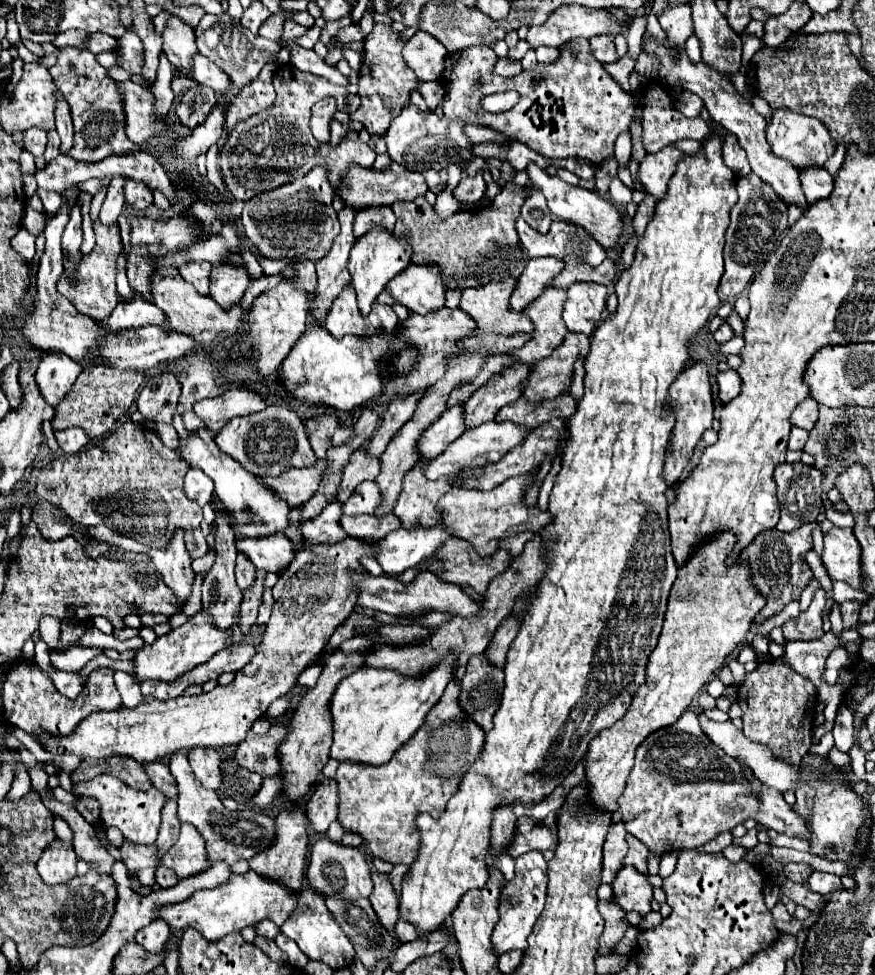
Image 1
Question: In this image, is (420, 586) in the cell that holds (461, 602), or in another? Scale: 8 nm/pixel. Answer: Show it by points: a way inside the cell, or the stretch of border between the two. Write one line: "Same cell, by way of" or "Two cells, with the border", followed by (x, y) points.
Same cell, by way of (422, 585)

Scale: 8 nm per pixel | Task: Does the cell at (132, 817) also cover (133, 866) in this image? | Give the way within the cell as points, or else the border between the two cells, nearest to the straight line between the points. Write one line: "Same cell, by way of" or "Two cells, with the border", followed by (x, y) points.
Two cells, with the border (123, 839), (128, 839), (132, 842), (140, 843), (143, 845), (155, 844)

